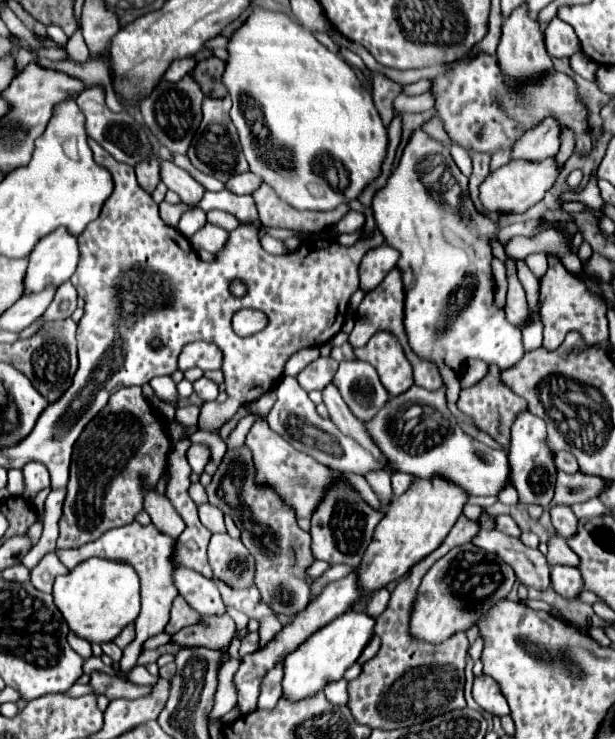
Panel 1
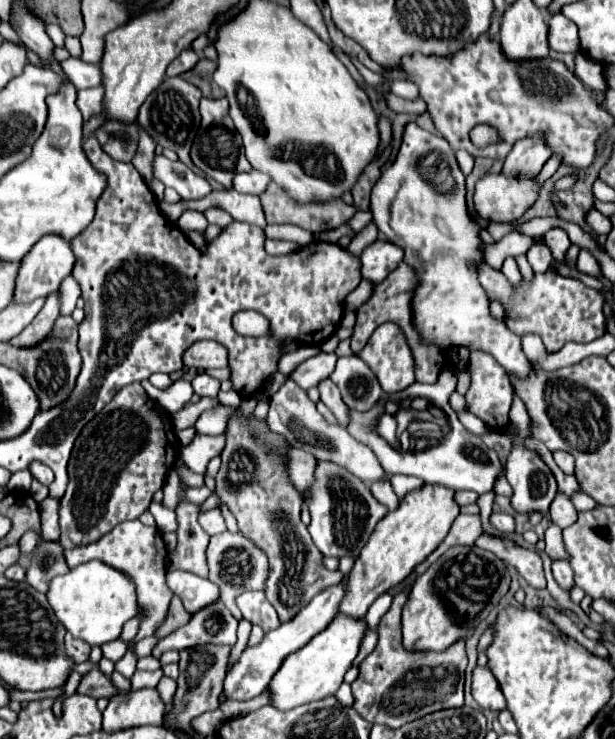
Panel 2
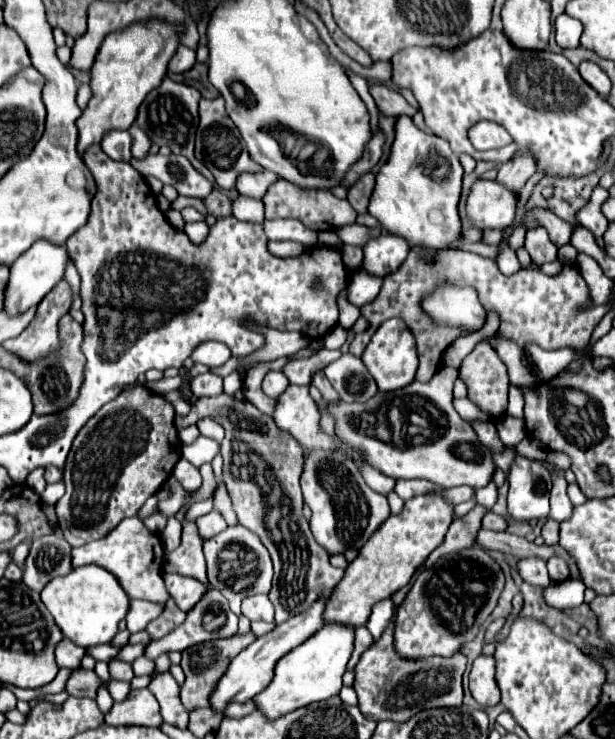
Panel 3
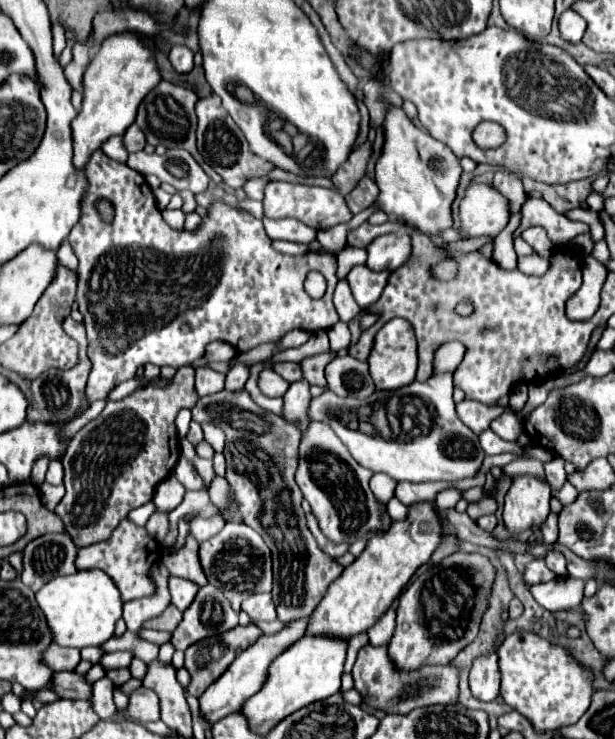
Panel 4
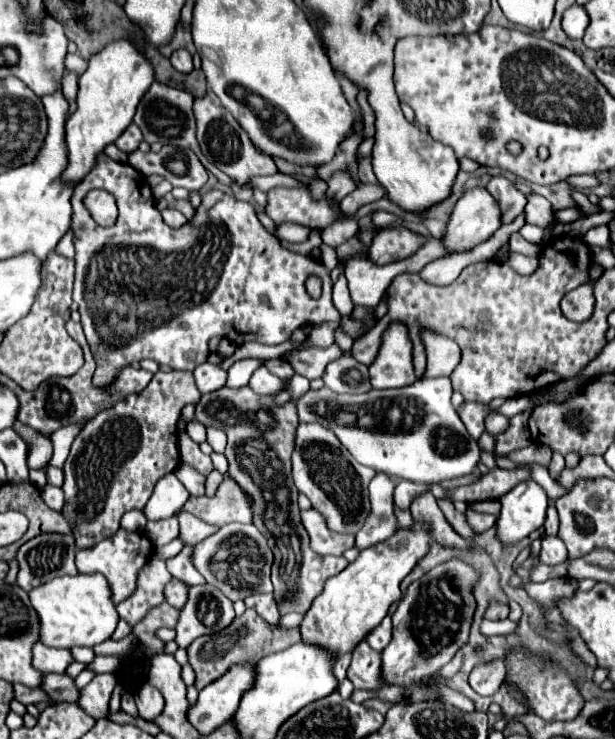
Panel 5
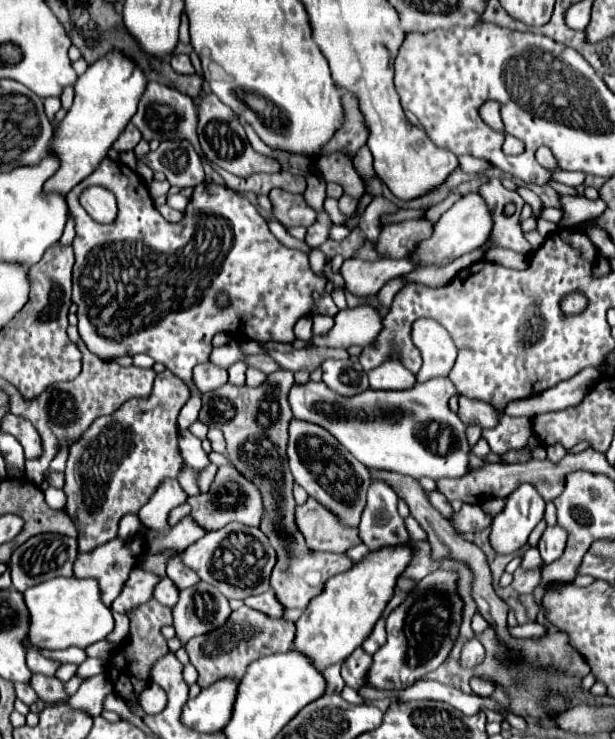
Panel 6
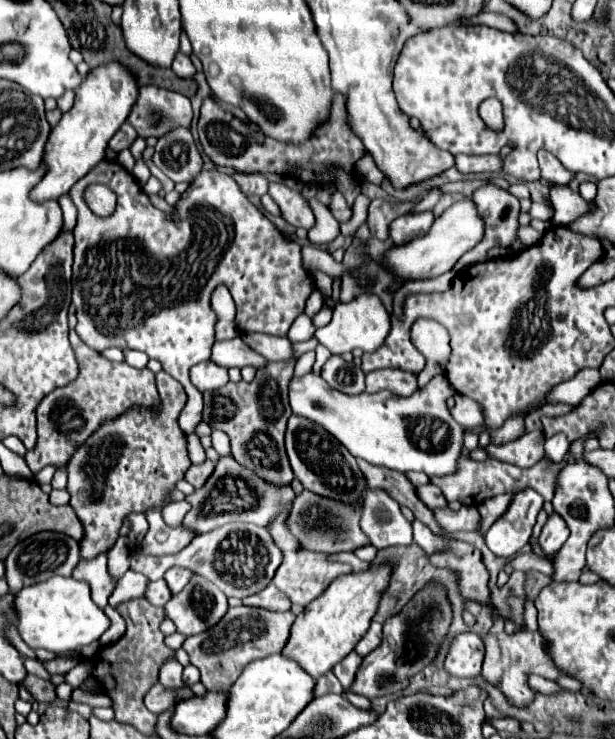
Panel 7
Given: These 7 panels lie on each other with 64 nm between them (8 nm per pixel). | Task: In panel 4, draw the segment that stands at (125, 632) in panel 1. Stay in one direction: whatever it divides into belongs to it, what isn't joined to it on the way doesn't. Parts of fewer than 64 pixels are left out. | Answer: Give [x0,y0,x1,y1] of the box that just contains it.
[124,564,170,632]

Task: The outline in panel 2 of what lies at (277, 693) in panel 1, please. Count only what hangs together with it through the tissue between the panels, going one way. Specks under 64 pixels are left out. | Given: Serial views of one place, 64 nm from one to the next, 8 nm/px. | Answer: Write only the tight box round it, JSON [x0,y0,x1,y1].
[220,686,272,719]

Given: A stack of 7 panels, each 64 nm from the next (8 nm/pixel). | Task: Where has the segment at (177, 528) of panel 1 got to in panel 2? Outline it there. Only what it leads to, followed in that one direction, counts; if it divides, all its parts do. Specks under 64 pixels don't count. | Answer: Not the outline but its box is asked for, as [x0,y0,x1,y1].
[148,502,178,532]

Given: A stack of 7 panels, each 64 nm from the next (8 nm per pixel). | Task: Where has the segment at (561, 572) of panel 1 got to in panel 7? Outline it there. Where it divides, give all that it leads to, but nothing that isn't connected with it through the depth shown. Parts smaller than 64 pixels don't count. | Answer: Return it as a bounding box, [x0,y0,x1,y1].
[538,514,570,560]

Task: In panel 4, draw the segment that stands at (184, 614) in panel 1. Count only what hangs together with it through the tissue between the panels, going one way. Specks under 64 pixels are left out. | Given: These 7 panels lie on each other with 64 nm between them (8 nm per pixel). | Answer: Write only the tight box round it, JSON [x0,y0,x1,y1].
[142,604,182,632]

